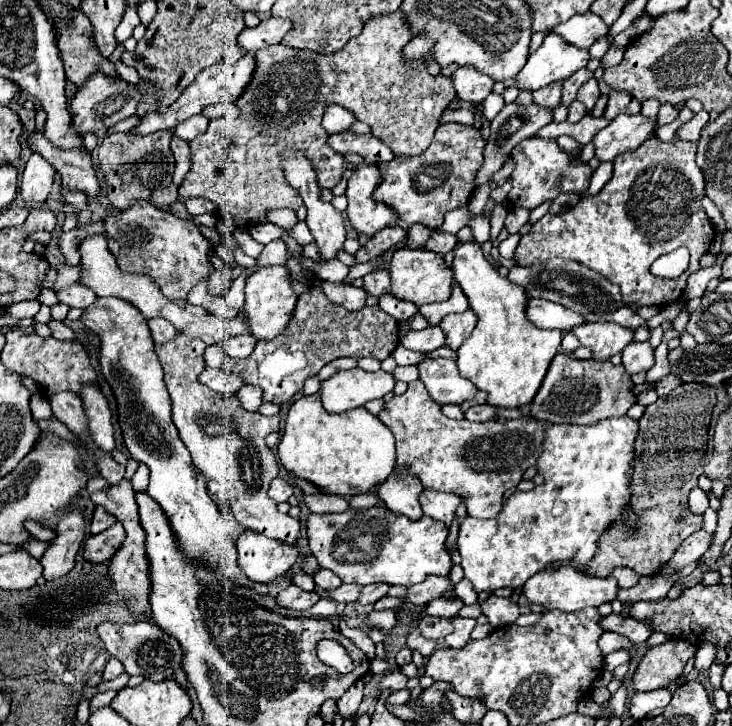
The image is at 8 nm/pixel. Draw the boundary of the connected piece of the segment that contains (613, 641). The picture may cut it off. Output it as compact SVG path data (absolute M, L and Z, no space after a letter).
M604 631L604 635L598 639L598 647L604 655L618 651L618 649L628 649L630 655L634 653L634 643L630 643L626 637L622 637L618 633L610 633L610 631Z

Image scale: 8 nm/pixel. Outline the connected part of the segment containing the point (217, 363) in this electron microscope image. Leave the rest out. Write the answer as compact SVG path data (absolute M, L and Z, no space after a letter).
M218 345L206 347L204 359L206 359L206 365L208 367L222 367L222 363L226 361L226 357L228 357L228 353L222 347L218 347Z

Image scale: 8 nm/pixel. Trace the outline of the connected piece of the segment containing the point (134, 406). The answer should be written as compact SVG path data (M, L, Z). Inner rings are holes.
M98 297L96 303L92 303L92 307L86 307L82 311L80 321L88 329L98 333L98 337L102 339L100 367L102 367L102 373L104 373L106 381L112 385L116 401L118 401L118 423L122 427L124 443L126 443L132 459L148 465L148 469L150 469L148 493L160 503L162 511L168 515L168 519L172 523L172 529L178 533L178 541L182 543L180 547L186 553L186 559L196 561L196 563L210 563L212 567L218 567L220 575L234 585L254 587L262 595L268 593L268 585L252 583L238 569L238 563L236 563L238 553L236 553L236 543L234 543L232 523L222 515L220 507L208 497L206 479L202 477L202 473L196 471L196 467L192 465L188 449L184 447L184 443L178 437L176 425L172 423L172 399L168 399L168 389L166 389L166 383L164 383L164 371L160 367L160 361L156 359L152 333L148 331L148 321L144 319L144 315L140 311L136 311L136 307L132 303L122 301L118 297Z

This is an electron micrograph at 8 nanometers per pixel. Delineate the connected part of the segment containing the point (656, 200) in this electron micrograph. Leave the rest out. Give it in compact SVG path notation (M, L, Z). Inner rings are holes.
M652 137L650 141L642 143L636 151L628 151L620 155L614 161L612 179L604 185L604 189L596 197L584 199L576 207L556 215L546 213L540 221L534 223L528 235L522 235L514 253L516 265L530 267L532 263L538 263L538 261L544 263L552 257L572 259L604 275L610 283L616 283L620 287L620 293L626 305L664 307L668 303L678 301L684 293L686 279L694 271L698 271L700 267L698 261L704 253L708 253L708 247L714 239L714 227L710 225L706 211L698 203L698 197L700 199L704 197L704 177L702 177L702 171L696 167L694 155L696 155L696 143L680 141L678 137L670 143L664 143L658 137ZM678 247L686 247L690 251L690 267L676 279L664 279L664 277L652 275L650 265L654 263L654 259Z

